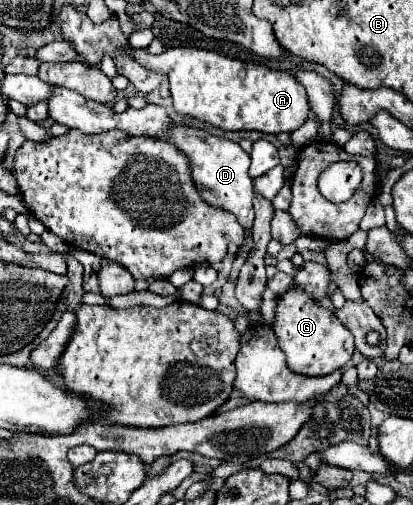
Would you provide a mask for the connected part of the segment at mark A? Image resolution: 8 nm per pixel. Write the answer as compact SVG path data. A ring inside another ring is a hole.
M121 48L121 54L129 54L135 58L141 66L153 72L163 72L169 78L171 86L171 98L173 106L179 114L193 116L201 122L207 122L211 126L223 128L223 130L257 130L265 134L279 134L279 132L293 132L309 116L309 104L307 104L307 94L301 84L295 82L295 78L289 72L273 70L265 64L253 64L253 62L243 62L235 58L227 58L223 54L211 52L211 50L199 50L199 48L169 48L159 56L153 56L147 52L147 48L141 50L125 50Z

